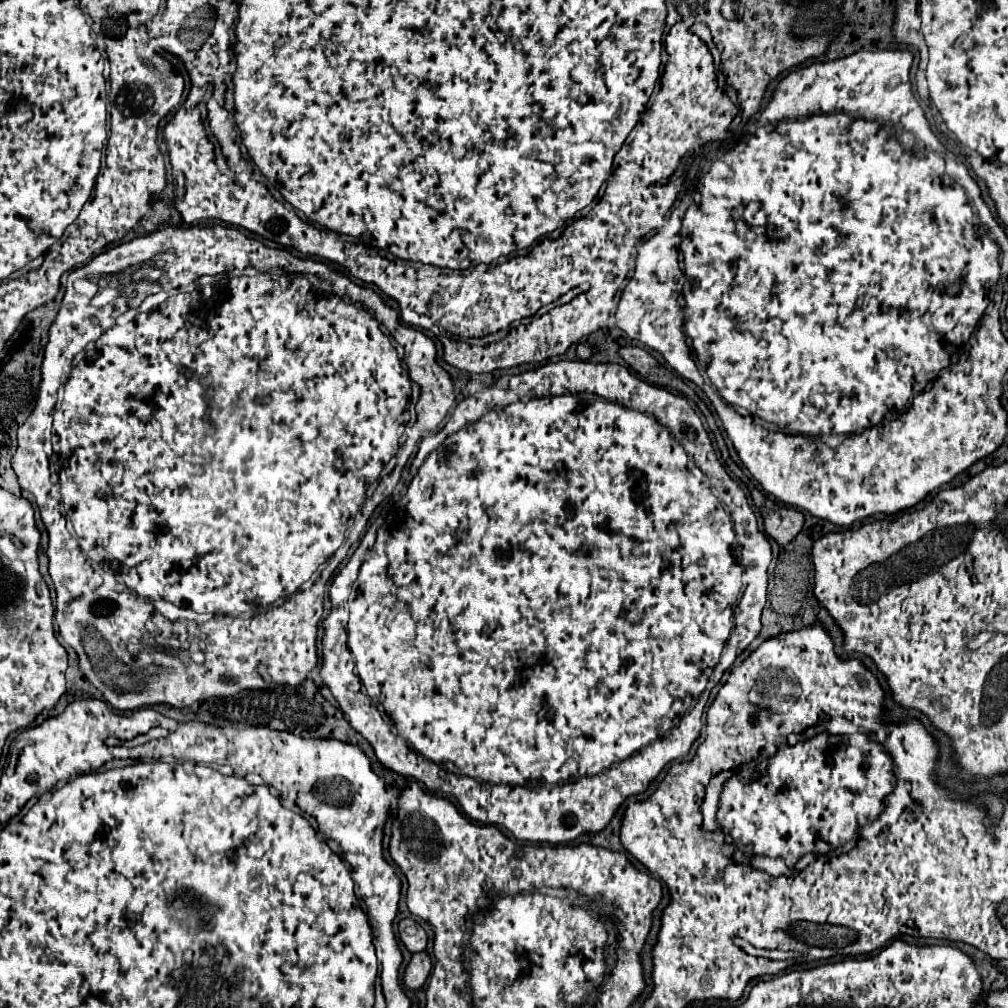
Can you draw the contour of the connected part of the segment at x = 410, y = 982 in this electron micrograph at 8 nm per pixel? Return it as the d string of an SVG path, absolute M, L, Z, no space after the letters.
M426 951L416 953L416 955L412 955L412 961L408 963L408 967L404 971L402 985L406 989L410 989L410 991L416 991L416 989L420 989L424 985L426 977L430 975L430 971L432 971L432 959L430 959L430 955Z

